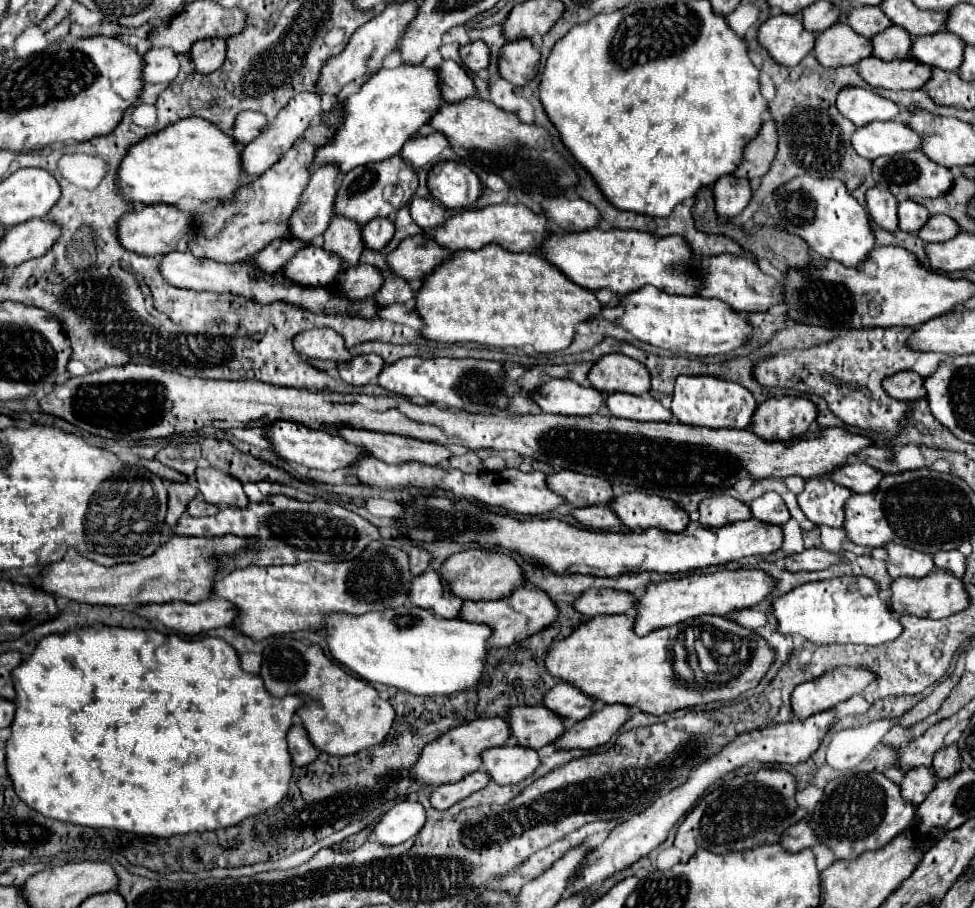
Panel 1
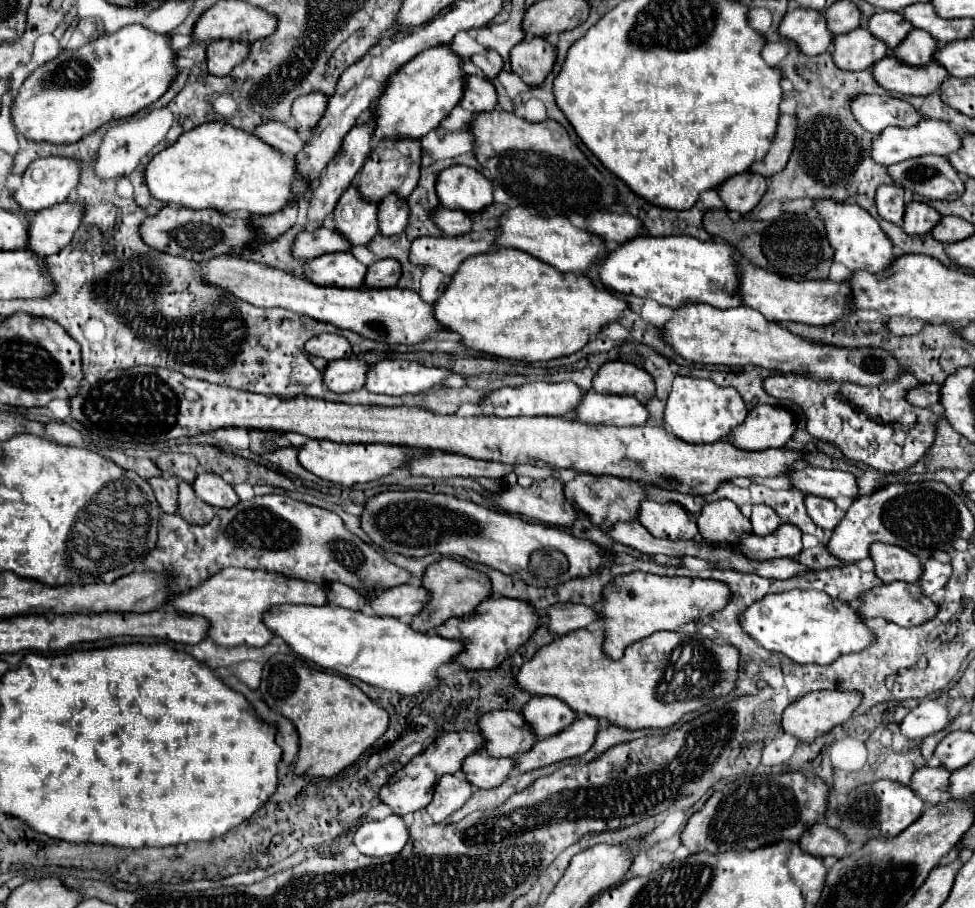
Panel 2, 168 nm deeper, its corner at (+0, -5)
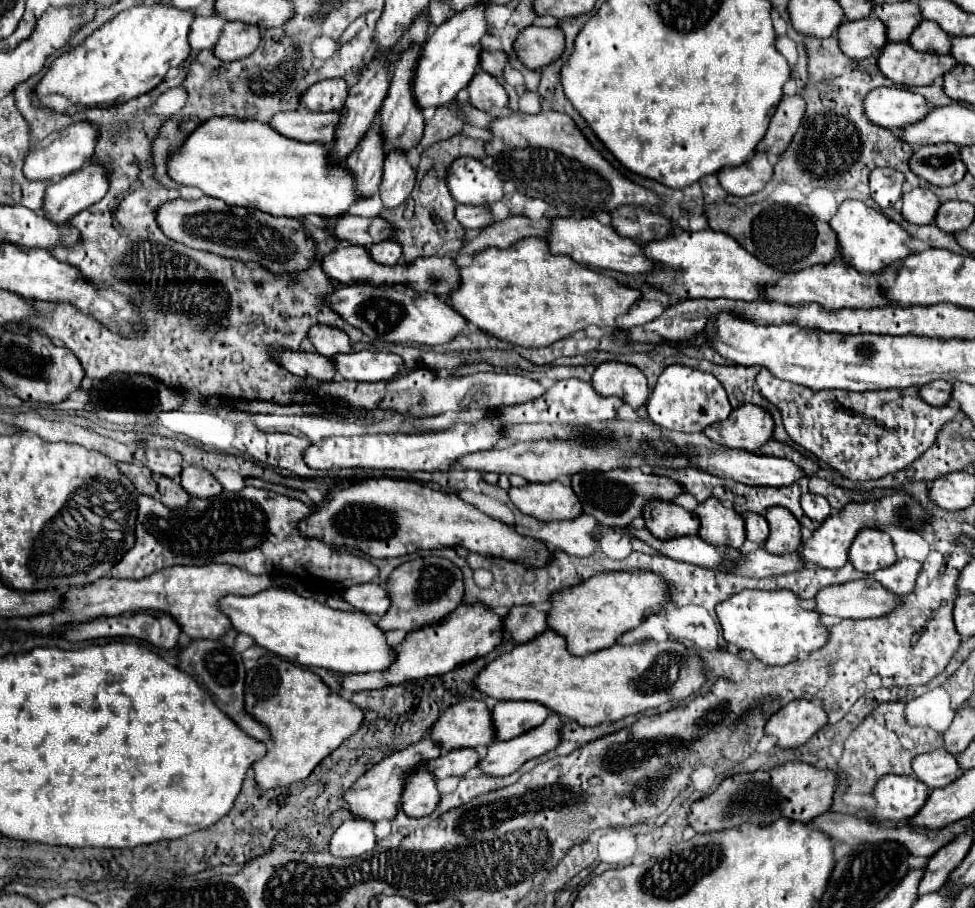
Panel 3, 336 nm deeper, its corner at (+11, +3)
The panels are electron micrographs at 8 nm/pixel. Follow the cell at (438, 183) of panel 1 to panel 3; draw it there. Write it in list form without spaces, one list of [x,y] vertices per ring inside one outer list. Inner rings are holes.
[[[460,157],[448,167],[446,185],[458,203],[492,205],[502,199],[498,173],[472,157]]]

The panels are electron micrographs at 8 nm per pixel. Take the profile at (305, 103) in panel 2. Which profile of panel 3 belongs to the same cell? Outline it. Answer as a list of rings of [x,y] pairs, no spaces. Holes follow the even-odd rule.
[[[326,79],[310,85],[302,95],[300,95],[300,107],[308,111],[336,111],[342,109],[344,101],[348,95],[348,83],[344,79]]]

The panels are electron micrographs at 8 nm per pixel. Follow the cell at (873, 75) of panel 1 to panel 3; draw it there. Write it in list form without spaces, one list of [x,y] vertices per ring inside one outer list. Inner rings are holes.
[[[886,43],[878,55],[878,69],[896,85],[932,85],[956,61],[950,55],[918,53],[908,43]]]

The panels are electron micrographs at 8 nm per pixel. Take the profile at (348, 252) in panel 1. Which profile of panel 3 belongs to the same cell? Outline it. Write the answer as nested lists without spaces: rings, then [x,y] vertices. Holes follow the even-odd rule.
[[[374,125],[358,143],[358,147],[350,153],[350,157],[344,161],[344,167],[354,177],[356,193],[362,199],[370,199],[378,195],[380,179],[382,179],[382,139],[378,133],[378,127]]]

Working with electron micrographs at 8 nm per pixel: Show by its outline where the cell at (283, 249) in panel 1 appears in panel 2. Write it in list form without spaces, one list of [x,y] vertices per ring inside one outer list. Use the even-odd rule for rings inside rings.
[[[319,227],[315,231],[301,231],[295,239],[293,253],[301,259],[315,259],[325,253],[337,253],[337,251],[351,251],[349,241],[341,237],[335,229]]]

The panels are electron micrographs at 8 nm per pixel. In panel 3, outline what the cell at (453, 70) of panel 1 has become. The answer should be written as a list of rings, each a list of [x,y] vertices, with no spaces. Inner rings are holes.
[[[482,69],[476,71],[474,79],[470,81],[468,89],[468,101],[472,107],[488,111],[492,105],[496,107],[506,107],[508,105],[508,97],[504,87],[498,83],[498,79]]]

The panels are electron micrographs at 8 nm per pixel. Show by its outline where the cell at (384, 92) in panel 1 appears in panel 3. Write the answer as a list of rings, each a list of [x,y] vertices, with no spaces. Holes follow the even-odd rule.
[[[466,9],[466,13],[454,13],[454,17],[442,23],[422,45],[412,79],[412,97],[420,109],[452,103],[458,91],[474,77],[480,57],[480,37],[488,31],[484,11],[486,9]]]

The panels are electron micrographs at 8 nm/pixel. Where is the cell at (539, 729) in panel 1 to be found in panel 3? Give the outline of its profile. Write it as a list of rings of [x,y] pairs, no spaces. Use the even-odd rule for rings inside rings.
[[[476,699],[460,701],[460,703],[452,705],[450,709],[446,709],[440,715],[440,719],[434,723],[434,727],[430,731],[430,739],[436,741],[436,743],[440,743],[444,751],[464,749],[464,747],[472,747],[472,749],[476,749],[476,747],[488,747],[496,739],[492,711],[488,709],[488,705],[484,701],[476,701]]]

